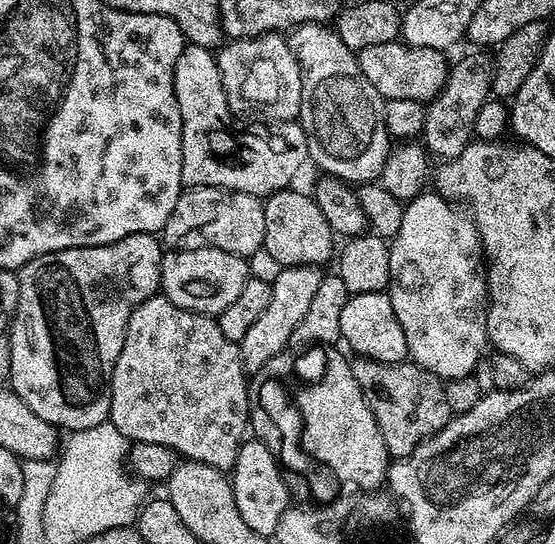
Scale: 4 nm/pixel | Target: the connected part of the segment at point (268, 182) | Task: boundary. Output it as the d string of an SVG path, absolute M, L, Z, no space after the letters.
M191 44L185 45L184 51L178 56L178 64L174 64L174 92L176 93L176 99L178 100L178 108L182 112L182 180L185 187L191 188L194 186L217 186L223 190L237 190L238 192L246 192L247 194L255 194L257 196L267 196L273 194L276 190L282 190L293 185L292 182L296 178L296 173L303 168L304 162L309 161L308 157L308 145L306 140L299 134L292 134L288 138L288 143L285 144L281 150L275 150L266 139L260 134L248 134L244 135L242 131L236 130L236 126L232 123L234 118L234 111L228 107L228 101L226 100L226 92L224 91L224 85L222 84L222 76L218 72L218 64L216 63L216 54L212 50L207 50L201 46L193 46Z

